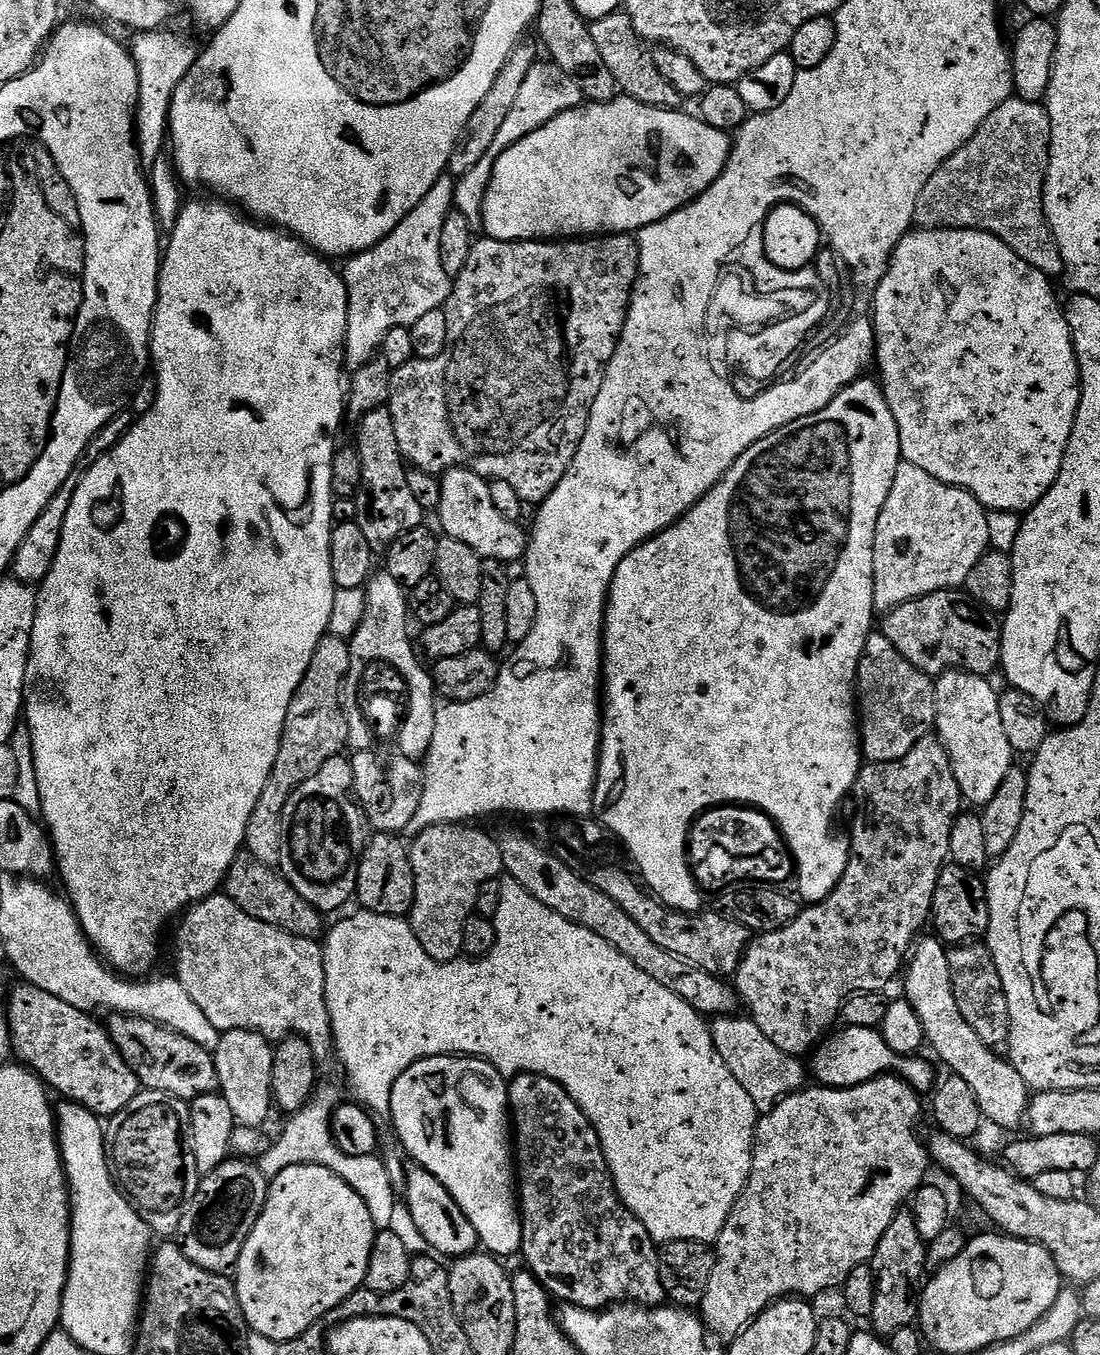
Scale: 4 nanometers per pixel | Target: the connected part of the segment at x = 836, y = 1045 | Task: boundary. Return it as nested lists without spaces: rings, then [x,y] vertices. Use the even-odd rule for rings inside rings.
[[[841,1027],[841,1032],[833,1031],[831,1035],[820,1041],[811,1053],[810,1072],[816,1075],[815,1083],[826,1088],[853,1088],[859,1084],[865,1084],[878,1076],[887,1076],[895,1073],[900,1079],[905,1080],[909,1086],[921,1094],[928,1094],[935,1089],[938,1083],[938,1075],[932,1069],[932,1064],[928,1060],[923,1060],[923,1055],[900,1056],[882,1038],[882,1034],[875,1028],[849,1028]]]

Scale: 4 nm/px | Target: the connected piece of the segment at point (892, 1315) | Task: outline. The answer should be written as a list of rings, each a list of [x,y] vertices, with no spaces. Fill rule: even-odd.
[[[901,1210],[890,1222],[878,1250],[870,1261],[876,1275],[876,1297],[870,1317],[875,1335],[891,1338],[898,1330],[913,1327],[920,1315],[920,1293],[926,1280],[928,1267],[928,1246],[918,1234],[918,1222],[910,1210]]]

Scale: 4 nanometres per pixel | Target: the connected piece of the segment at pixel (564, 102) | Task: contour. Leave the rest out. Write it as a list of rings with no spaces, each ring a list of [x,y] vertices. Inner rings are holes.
[[[538,62],[526,76],[522,91],[518,94],[514,107],[498,130],[490,150],[465,176],[455,177],[450,174],[440,176],[426,198],[398,224],[379,247],[386,250],[388,256],[361,254],[351,257],[342,268],[342,275],[348,287],[348,343],[344,350],[344,363],[355,370],[366,366],[378,356],[386,334],[395,328],[411,328],[418,318],[430,314],[430,310],[444,308],[448,297],[452,295],[453,277],[446,274],[442,266],[441,238],[442,227],[446,218],[455,207],[474,226],[481,223],[484,214],[484,199],[494,174],[496,160],[512,144],[522,142],[526,134],[542,130],[558,114],[571,108],[579,108],[585,103],[582,86],[570,74],[562,71],[557,64]],[[456,183],[456,184],[455,184]]]

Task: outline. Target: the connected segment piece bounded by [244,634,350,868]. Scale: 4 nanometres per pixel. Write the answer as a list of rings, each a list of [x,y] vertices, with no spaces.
[[[335,634],[322,637],[318,650],[314,650],[314,658],[310,658],[310,670],[306,670],[306,678],[302,678],[302,686],[298,686],[290,702],[274,770],[270,770],[266,790],[262,790],[262,798],[258,798],[258,806],[254,806],[254,814],[246,826],[246,850],[252,859],[262,862],[267,868],[276,868],[279,860],[285,859],[284,811],[294,790],[298,790],[306,778],[314,778],[314,774],[318,774],[318,770],[322,770],[322,765],[330,762],[330,758],[341,755],[348,748],[348,720],[344,717],[342,693],[349,670],[349,641]]]

